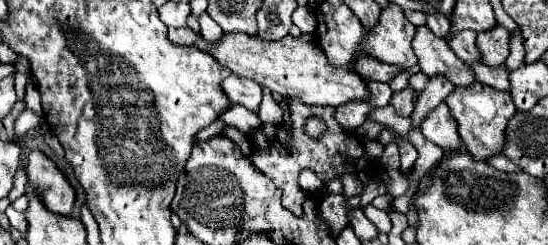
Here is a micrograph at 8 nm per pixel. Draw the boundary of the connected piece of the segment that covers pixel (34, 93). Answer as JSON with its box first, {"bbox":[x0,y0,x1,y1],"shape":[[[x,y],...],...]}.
{"bbox":[24,77,42,113],"shape":[[[30,77],[30,81],[28,81],[28,85],[26,85],[24,103],[26,103],[26,107],[32,109],[34,113],[42,113],[42,109],[40,109],[40,93],[38,93],[38,89],[36,89],[32,77]]]}

